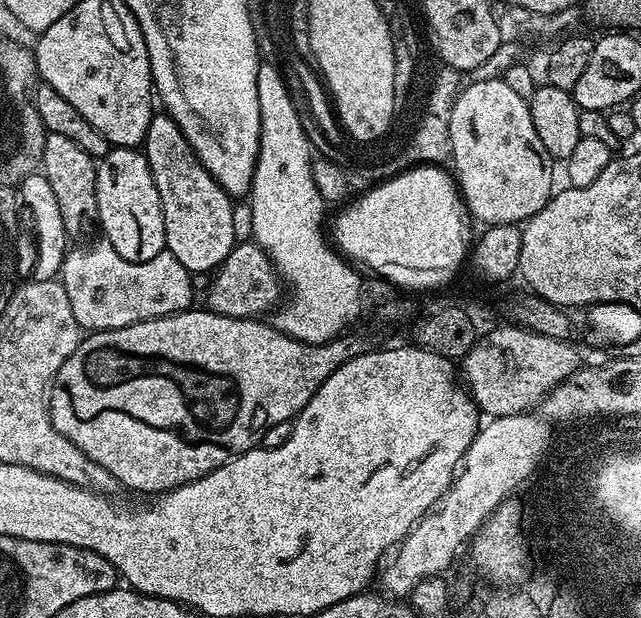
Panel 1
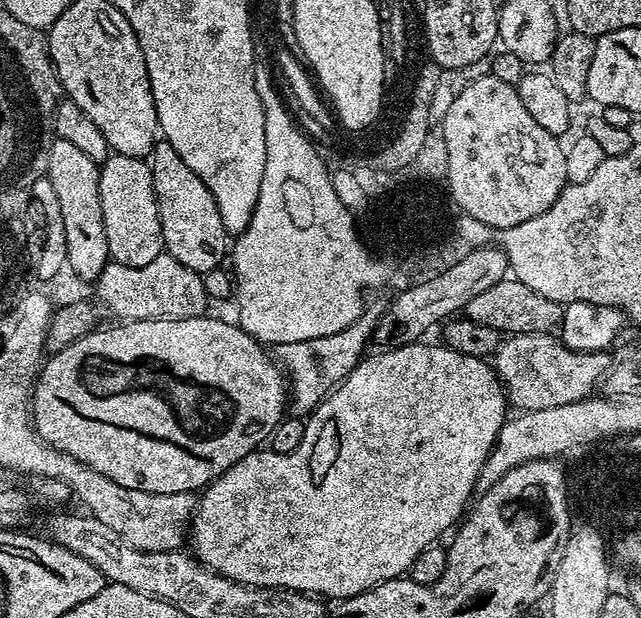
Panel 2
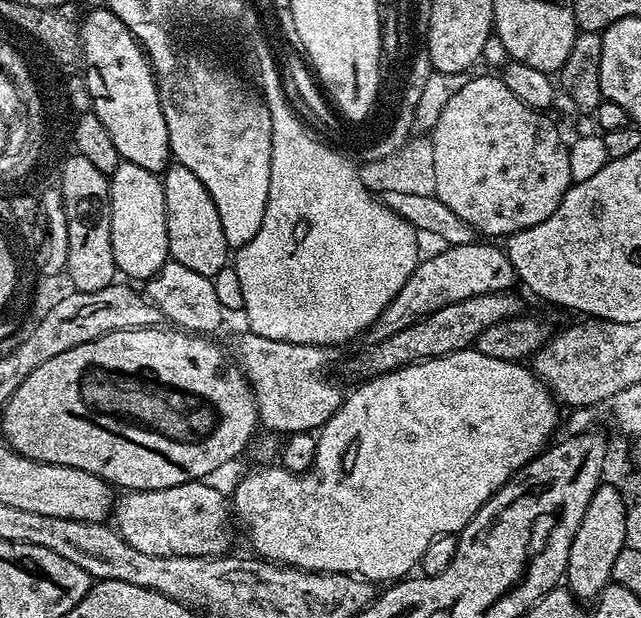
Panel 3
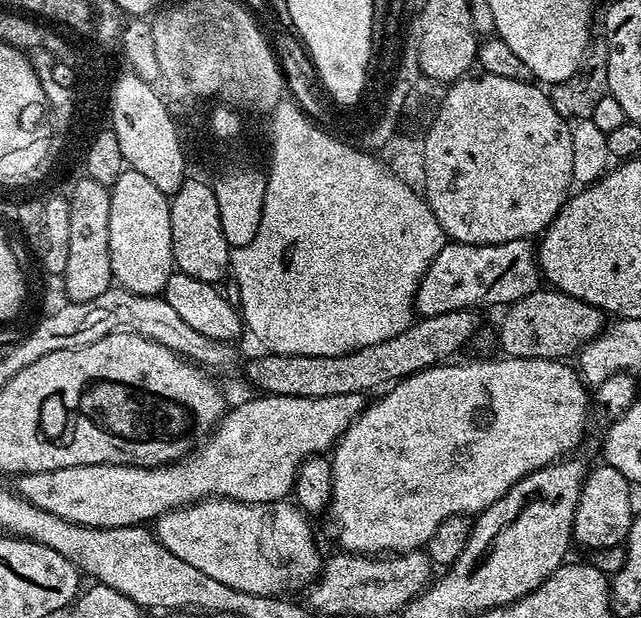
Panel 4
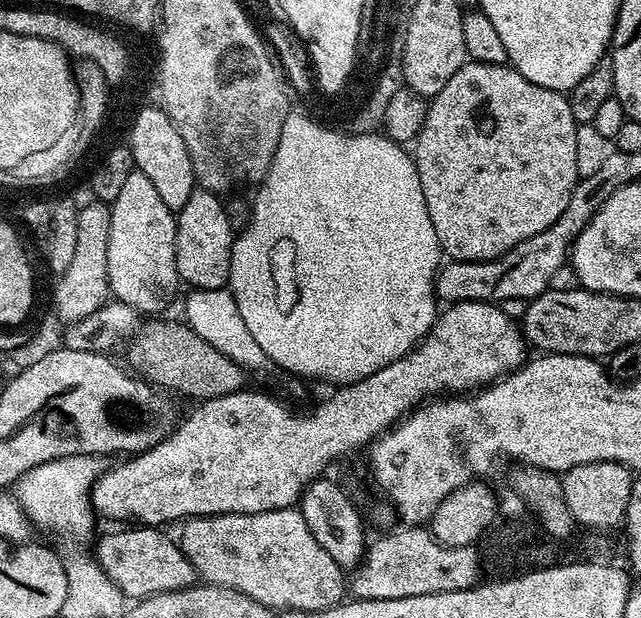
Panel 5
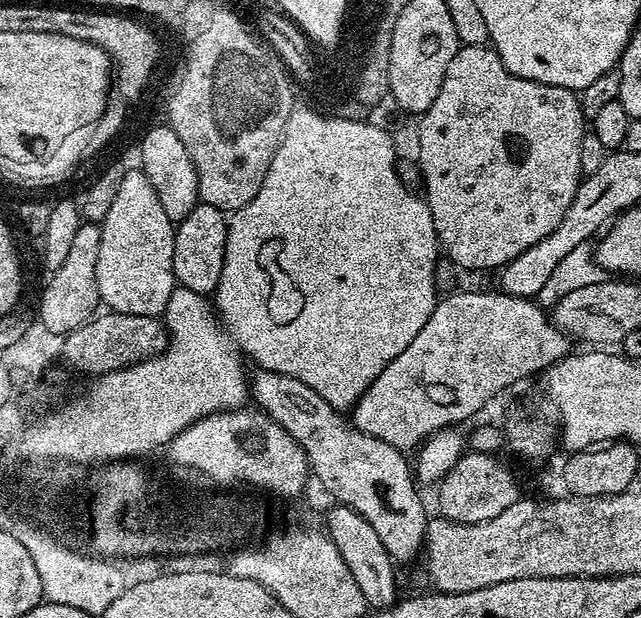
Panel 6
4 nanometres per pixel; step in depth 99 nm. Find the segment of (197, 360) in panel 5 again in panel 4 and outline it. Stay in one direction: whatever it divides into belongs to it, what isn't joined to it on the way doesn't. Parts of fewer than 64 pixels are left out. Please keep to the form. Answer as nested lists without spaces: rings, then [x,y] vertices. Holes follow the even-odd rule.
[[[467,308],[454,310],[450,314],[426,316],[402,330],[402,334],[386,338],[386,342],[376,342],[374,346],[364,346],[337,356],[263,354],[249,362],[248,380],[256,390],[269,396],[330,398],[334,394],[372,394],[407,376],[413,376],[415,372],[451,361],[455,357],[452,355],[475,334],[480,324],[476,316],[479,315]]]

